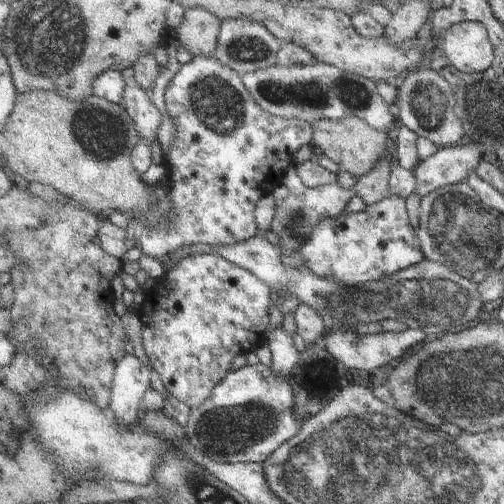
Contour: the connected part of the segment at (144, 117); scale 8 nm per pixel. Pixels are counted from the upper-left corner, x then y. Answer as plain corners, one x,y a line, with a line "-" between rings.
128,80
123,104
137,125
137,132
146,146
152,148
157,143
157,131
161,126
162,114
151,102
148,92
134,80

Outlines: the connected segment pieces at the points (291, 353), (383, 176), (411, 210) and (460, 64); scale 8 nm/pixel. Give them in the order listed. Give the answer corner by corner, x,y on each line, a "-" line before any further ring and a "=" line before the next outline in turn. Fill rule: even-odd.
283,325
268,334
267,343
272,353
271,370
277,376
293,373
295,364
301,360
301,353
295,348
293,339
287,334
=
386,156
381,158
375,168
358,178
355,184
355,190
357,190
357,196
365,202
367,205
381,202
387,196
391,196
390,189
390,176
392,170
389,168
390,157
=
464,141
459,145
439,148
434,155
424,160
419,159
419,164
417,164
416,171
413,173
417,180
415,194
405,198
405,206
407,206
407,215
409,216
411,227
416,228
419,225
420,201
424,196
431,194
433,190
437,190
439,187
465,182
469,172
473,172
481,164
482,156
487,152
491,152
491,150
487,150
481,144
=
477,21
453,25
439,36
437,48
455,68
464,73
485,72
495,60
488,28

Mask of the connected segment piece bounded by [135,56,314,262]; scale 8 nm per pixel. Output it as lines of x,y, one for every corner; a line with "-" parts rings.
198,56
185,63
171,79
165,92
167,114
175,125
176,133
167,155
164,173
171,184
169,200
177,212
175,226
149,224
135,233
144,256
163,262
171,253
183,246
195,244
201,248
231,246
259,235
256,222
258,203
283,184
285,172
297,164
295,152
314,142
313,127
299,118
286,119
261,108
249,88
243,84
240,73
215,58

